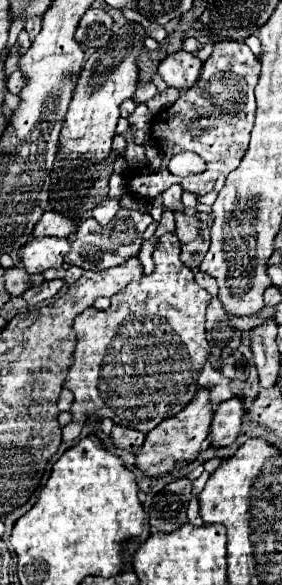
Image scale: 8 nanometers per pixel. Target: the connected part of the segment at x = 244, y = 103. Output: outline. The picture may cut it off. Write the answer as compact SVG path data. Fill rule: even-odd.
M216 42L214 54L202 66L198 84L194 84L194 88L188 88L188 92L180 92L180 98L172 106L164 108L152 118L152 136L164 152L162 164L158 170L152 170L148 166L128 168L124 172L128 192L136 198L148 200L156 198L172 184L180 184L184 192L202 196L214 188L214 182L220 176L236 170L250 142L250 130L256 114L254 86L258 84L258 76L260 60L244 42ZM186 150L196 152L206 160L206 172L188 178L178 178L168 172L168 160L174 154Z

